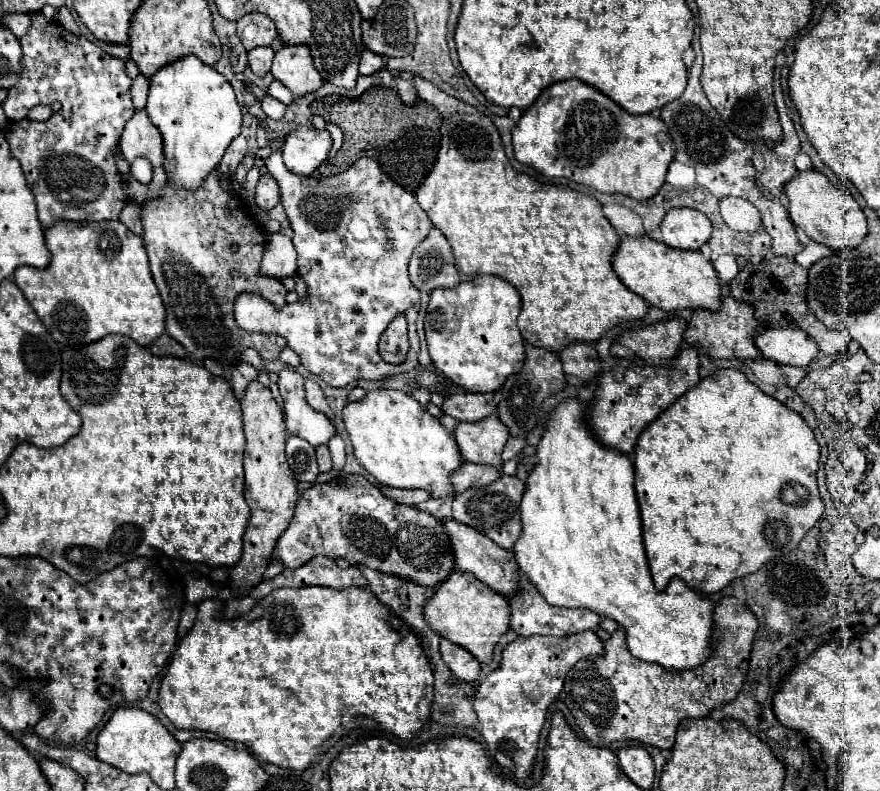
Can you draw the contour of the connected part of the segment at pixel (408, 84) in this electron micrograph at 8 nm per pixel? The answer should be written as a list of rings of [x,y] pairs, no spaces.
[[[399,75],[395,81],[397,81],[397,93],[399,93],[401,101],[407,103],[407,105],[415,105],[417,103],[417,91],[415,91],[411,75],[409,77],[407,75],[405,77]]]

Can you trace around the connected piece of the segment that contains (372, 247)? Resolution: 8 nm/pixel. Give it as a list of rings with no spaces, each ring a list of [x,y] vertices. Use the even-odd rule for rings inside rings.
[[[275,149],[275,151],[269,155],[265,167],[267,167],[269,175],[271,175],[271,177],[279,183],[279,187],[281,187],[281,205],[283,205],[285,215],[287,215],[287,219],[289,219],[289,223],[291,223],[291,229],[293,229],[293,245],[295,245],[295,249],[297,249],[297,275],[299,275],[299,277],[305,281],[305,285],[307,285],[307,301],[297,301],[297,303],[293,303],[293,305],[285,305],[281,311],[275,311],[275,307],[271,307],[271,303],[265,301],[263,297],[243,293],[243,295],[237,297],[237,303],[235,303],[235,321],[237,321],[237,325],[239,325],[241,329],[245,329],[245,331],[263,331],[263,333],[271,333],[271,331],[273,331],[273,333],[285,337],[285,339],[287,339],[287,345],[299,355],[301,365],[303,365],[309,373],[321,377],[321,379],[323,379],[327,385],[331,385],[331,387],[349,387],[349,385],[353,385],[357,379],[383,381],[383,379],[391,379],[391,377],[395,377],[395,375],[409,373],[409,371],[417,369],[417,367],[419,367],[419,361],[417,361],[417,357],[419,357],[419,337],[417,337],[417,333],[415,333],[415,319],[417,319],[417,311],[419,311],[419,291],[413,287],[413,283],[411,283],[411,279],[409,279],[407,265],[409,265],[409,257],[411,257],[413,249],[415,249],[415,247],[419,245],[419,241],[423,241],[423,237],[429,233],[431,221],[429,221],[427,213],[419,207],[415,195],[409,193],[409,191],[405,191],[401,185],[393,183],[393,181],[381,171],[381,167],[379,167],[373,159],[367,159],[367,157],[365,157],[365,159],[359,159],[357,163],[353,163],[347,171],[337,173],[337,175],[331,175],[331,177],[325,177],[325,179],[301,177],[301,175],[289,173],[289,171],[285,169],[283,159],[281,159],[281,149]],[[399,313],[403,313],[403,315],[407,317],[407,321],[409,321],[409,343],[411,343],[411,347],[409,347],[407,361],[405,361],[403,365],[389,365],[389,363],[385,363],[385,361],[381,359],[381,355],[379,355],[379,351],[377,351],[377,345],[379,345],[381,333],[387,329],[387,325],[389,325],[389,323],[395,319],[395,315],[399,315]]]

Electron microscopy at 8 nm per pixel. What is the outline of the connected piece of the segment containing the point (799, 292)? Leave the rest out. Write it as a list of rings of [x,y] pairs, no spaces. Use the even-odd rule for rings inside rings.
[[[771,257],[771,259],[761,259],[757,263],[747,263],[737,273],[737,277],[731,281],[729,289],[737,301],[745,301],[753,307],[755,319],[759,323],[763,323],[765,327],[803,329],[815,339],[815,343],[819,345],[819,351],[823,355],[835,355],[835,353],[847,351],[851,337],[847,333],[827,329],[809,311],[809,307],[807,307],[807,269],[797,265],[793,259]]]

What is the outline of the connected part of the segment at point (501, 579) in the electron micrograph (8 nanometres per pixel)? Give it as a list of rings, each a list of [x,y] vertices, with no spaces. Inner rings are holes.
[[[447,519],[443,523],[447,527],[447,535],[451,539],[459,571],[475,575],[479,581],[483,581],[487,587],[491,587],[493,591],[497,591],[501,595],[511,595],[511,591],[515,591],[515,587],[519,587],[521,571],[519,571],[519,565],[515,563],[513,551],[499,549],[499,545],[495,545],[489,537],[481,535],[473,527],[467,527],[463,523],[455,523],[453,519]]]

